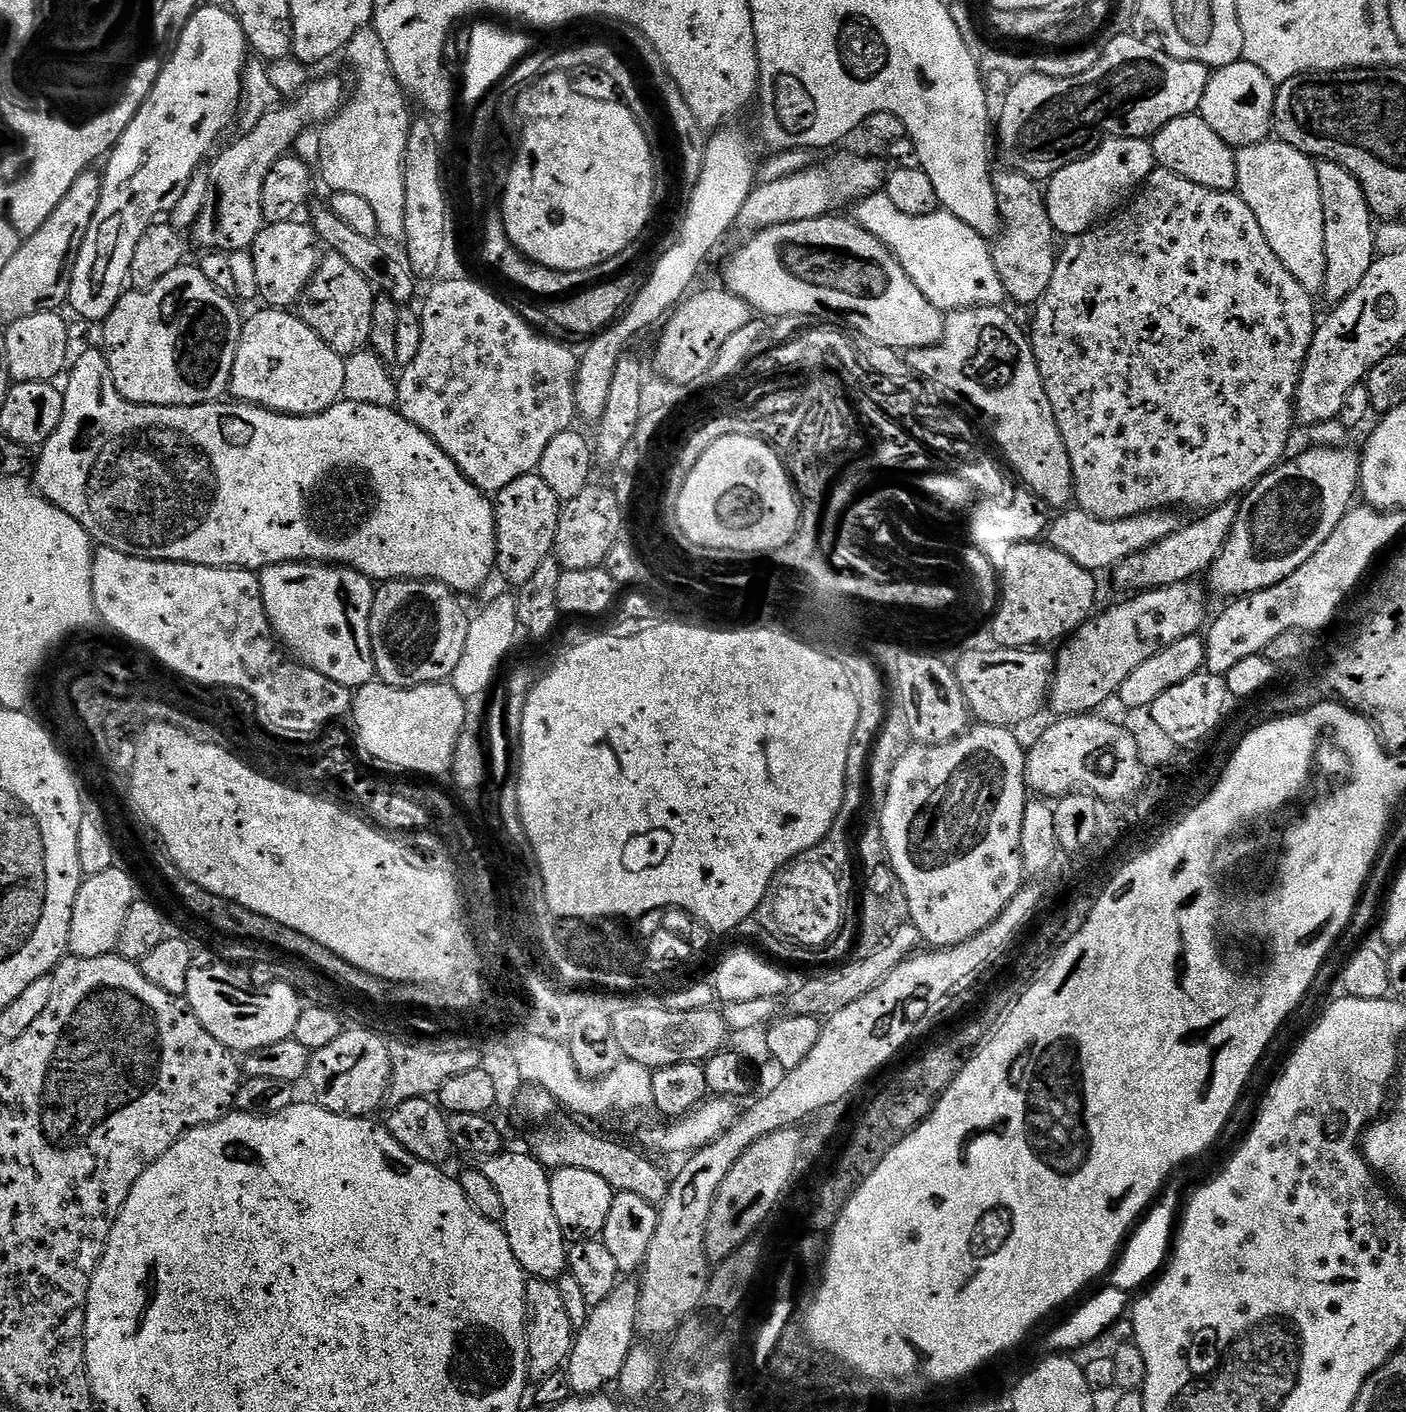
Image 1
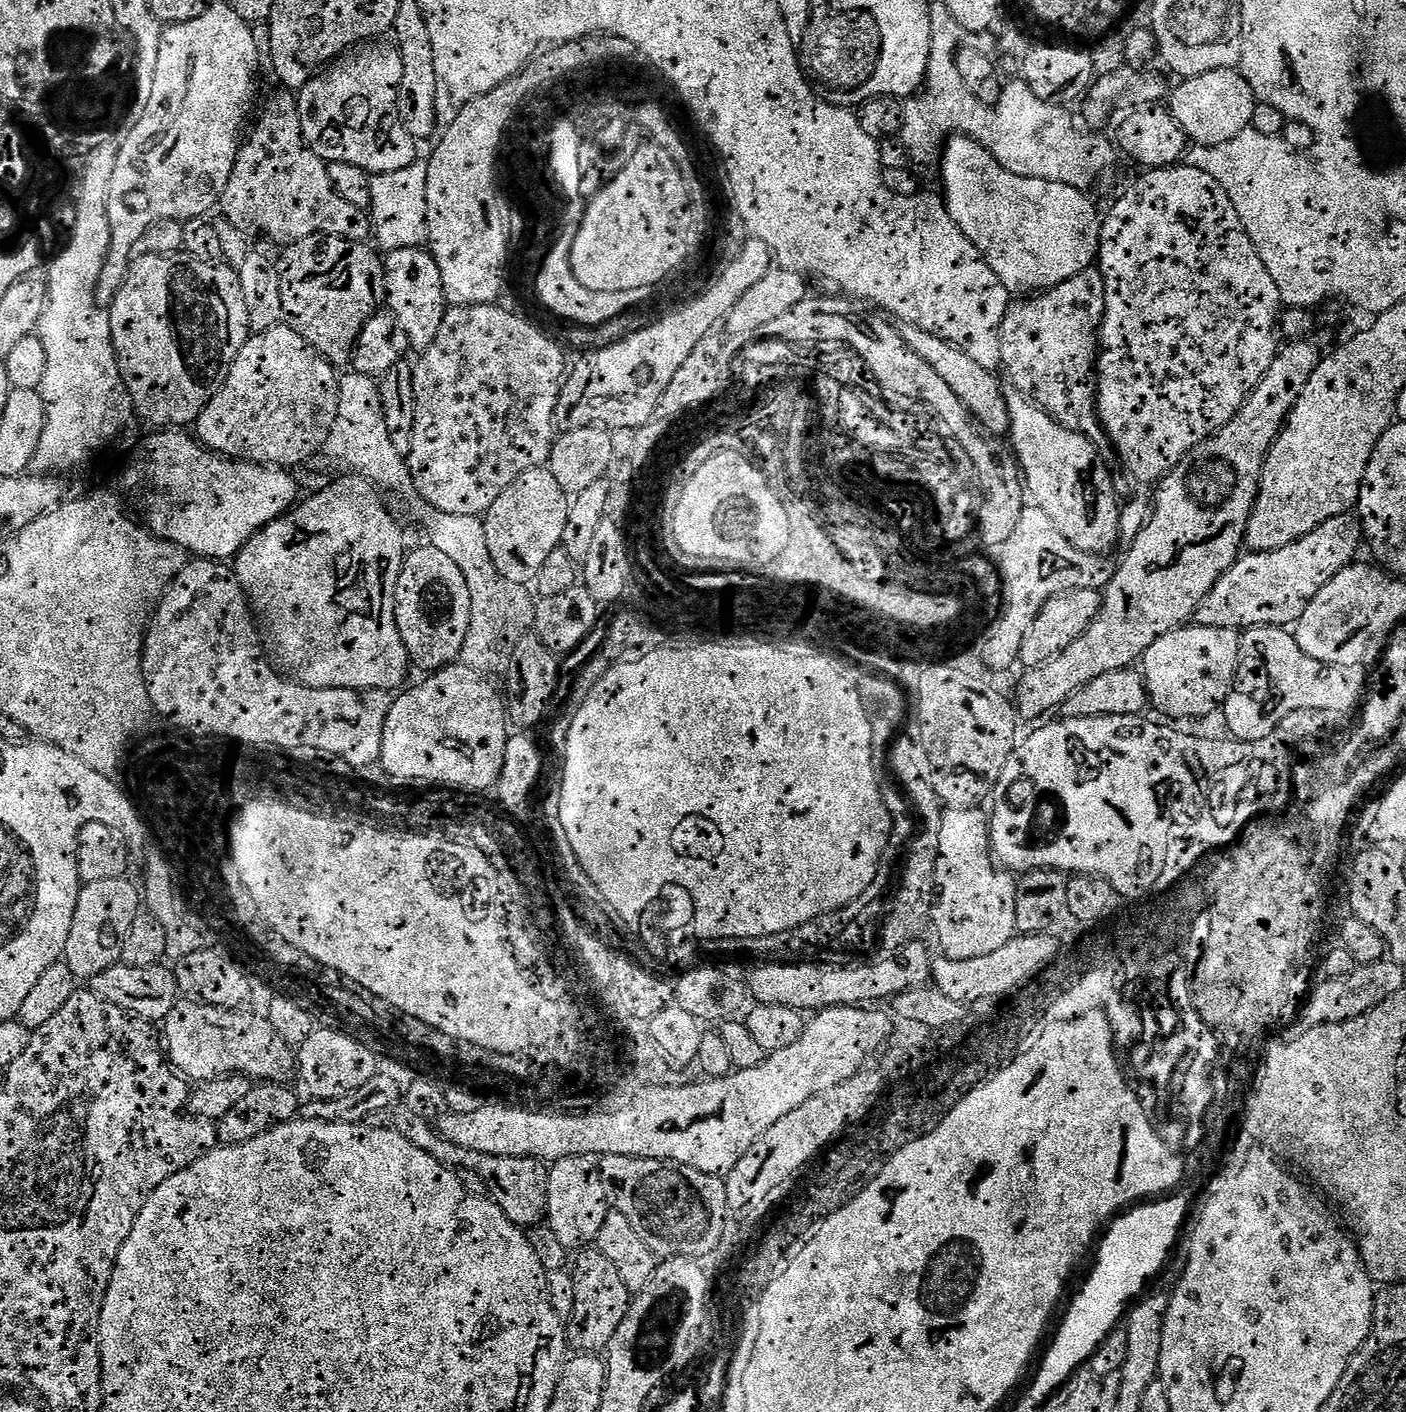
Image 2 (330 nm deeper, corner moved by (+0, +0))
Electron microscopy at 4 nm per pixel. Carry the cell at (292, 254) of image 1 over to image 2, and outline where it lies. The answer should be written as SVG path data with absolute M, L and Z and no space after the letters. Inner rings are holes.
M311 236L287 245L281 251L284 253L281 254L280 260L275 261L276 272L280 275L282 302L291 327L295 328L298 334L302 334L302 338L309 340L314 347L321 350L332 348L326 352L327 359L332 362L336 362L340 356L336 348L355 349L356 340L364 328L364 323L378 308L376 296L378 300L378 290L384 286L384 266L381 257L379 255L376 257L368 247L367 243L359 244L337 236Z

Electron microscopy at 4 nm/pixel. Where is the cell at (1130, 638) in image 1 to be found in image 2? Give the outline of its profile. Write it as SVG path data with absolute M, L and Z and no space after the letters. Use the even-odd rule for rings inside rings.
M1345 514L1322 522L1301 540L1278 550L1241 555L1206 594L1196 610L1195 619L1201 628L1247 630L1295 625L1322 586L1329 584L1357 559L1356 551L1360 544L1362 548L1360 521L1355 515Z

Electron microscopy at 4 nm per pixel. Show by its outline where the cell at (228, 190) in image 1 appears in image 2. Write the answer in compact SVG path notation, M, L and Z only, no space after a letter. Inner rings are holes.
M364 42L336 57L334 63L312 77L306 87L299 89L298 107L304 142L321 158L348 158L353 154L354 163L365 170L393 172L410 166L418 158L417 141L406 132L398 116L399 82L402 80L402 58L395 43Z

